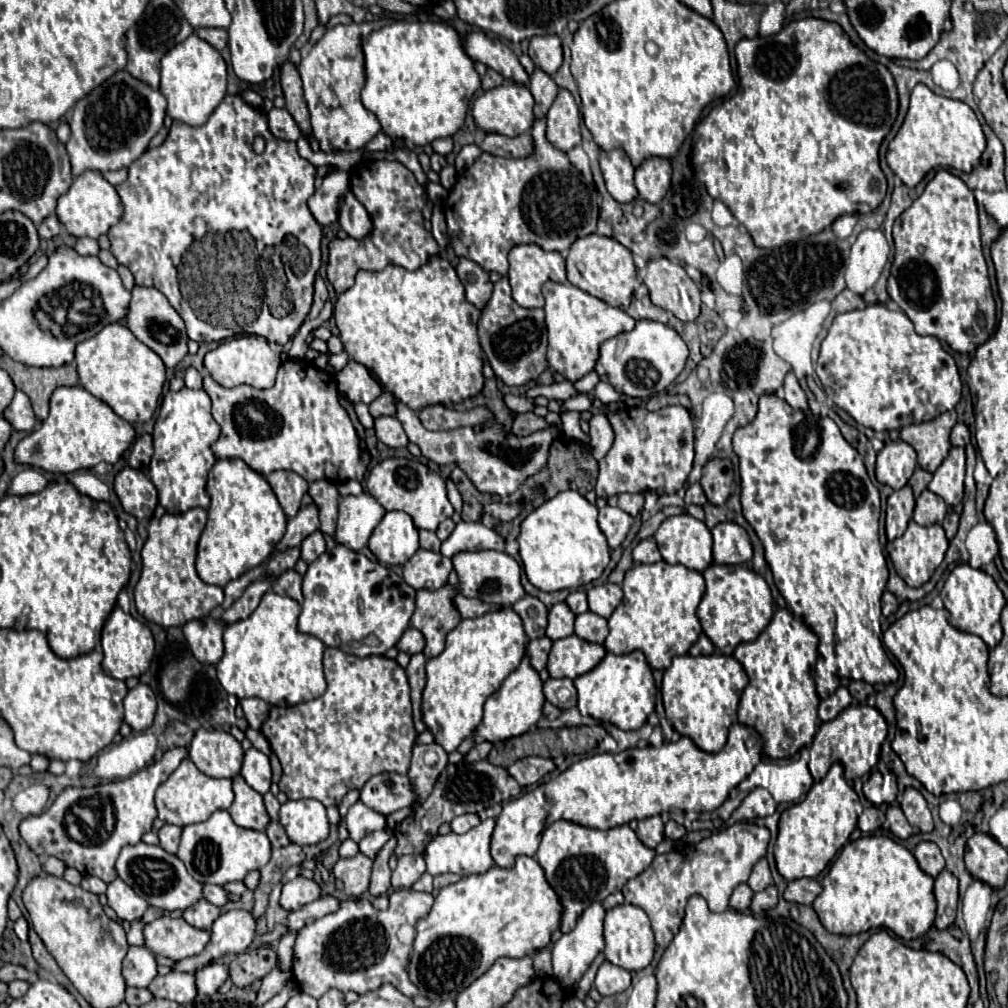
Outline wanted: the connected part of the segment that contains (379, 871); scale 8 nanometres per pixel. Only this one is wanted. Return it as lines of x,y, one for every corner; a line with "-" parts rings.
391,838
383,846
383,850
377,854
377,858
373,862
373,876
371,876
371,886
369,886
371,896
381,896
391,886
391,870
387,866
387,860
393,854
393,848
395,848
395,838

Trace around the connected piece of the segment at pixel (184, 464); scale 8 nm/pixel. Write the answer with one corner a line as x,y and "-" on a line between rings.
181,388
179,392
167,392
153,428
155,454
149,466
149,478
159,492
159,504
167,512
183,512
195,506
207,508
207,476
215,464
211,444
219,438
219,424
211,416
211,400
205,390

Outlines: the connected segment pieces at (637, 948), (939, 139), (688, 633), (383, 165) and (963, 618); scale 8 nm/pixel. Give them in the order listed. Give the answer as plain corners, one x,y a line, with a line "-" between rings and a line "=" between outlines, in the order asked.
621,904
607,910
605,916
605,958
615,966
621,966
629,972
639,972
651,964
655,952
655,938
645,910
633,904
=
917,84
911,92
911,106
905,122
887,150
889,168
909,188
915,188
929,170
955,168
971,172
979,162
987,146
985,134
975,112
959,100
933,94
925,84
=
665,560
657,564
633,564
625,572
623,602
609,618
609,636
605,640
607,652
617,656
641,650
651,668
665,670
673,656
683,656
697,642
701,634
701,622
695,614
705,582
701,572
685,566
671,566
=
367,160
349,170
349,186
355,198
365,206
373,220
373,234
363,240
333,240
329,244
327,278
335,292
343,292
353,286
357,270
383,270
389,264
417,270
437,254
437,242
423,226
423,206
427,200
425,190
417,184
413,172
397,160
=
959,564
945,580
941,598
943,598
945,610
949,612
949,622
953,628
983,638
983,642
989,648
995,648
1001,642
1003,628
1001,628
999,618
1005,606
1005,598
989,574
985,574
983,570
975,570
969,564

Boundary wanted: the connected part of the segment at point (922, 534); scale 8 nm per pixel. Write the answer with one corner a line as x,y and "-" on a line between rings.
911,520
905,534
892,542
892,547
889,558
897,574
909,586
919,588
943,562
943,556
947,552
947,538
945,530
939,524
919,526

